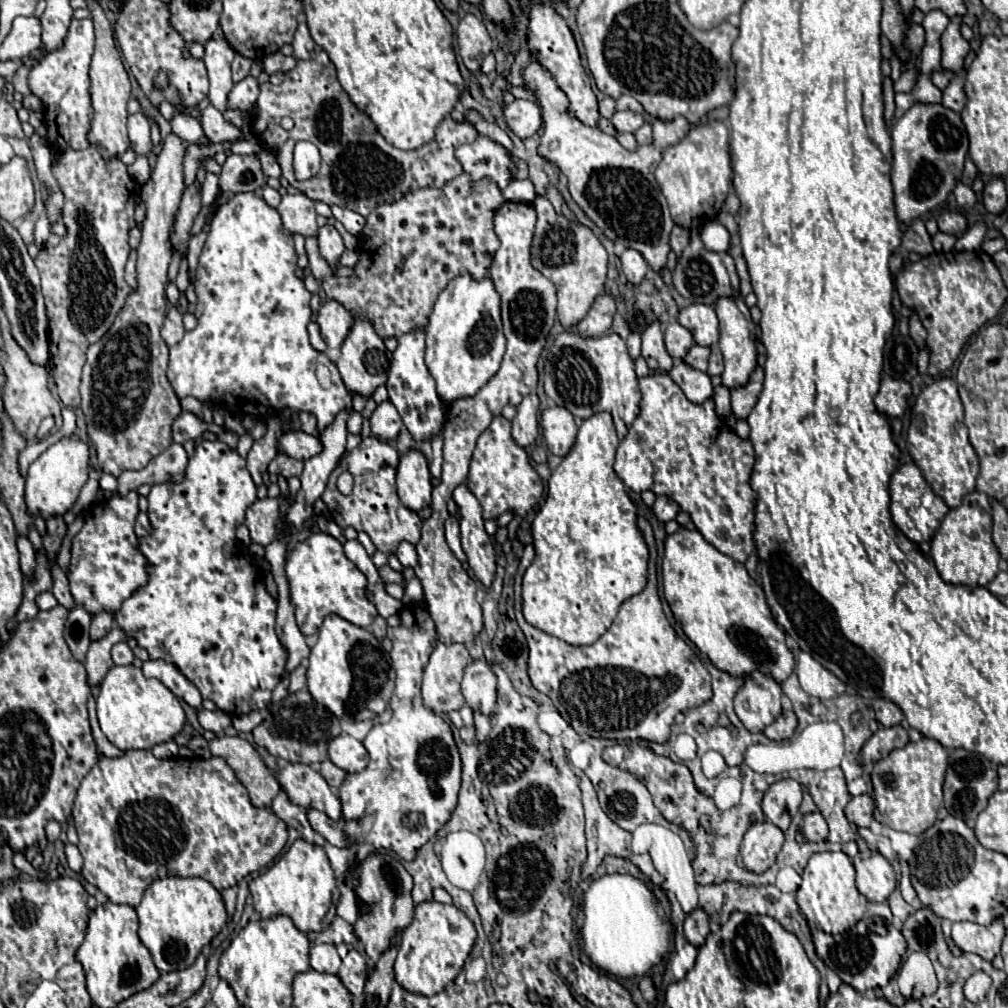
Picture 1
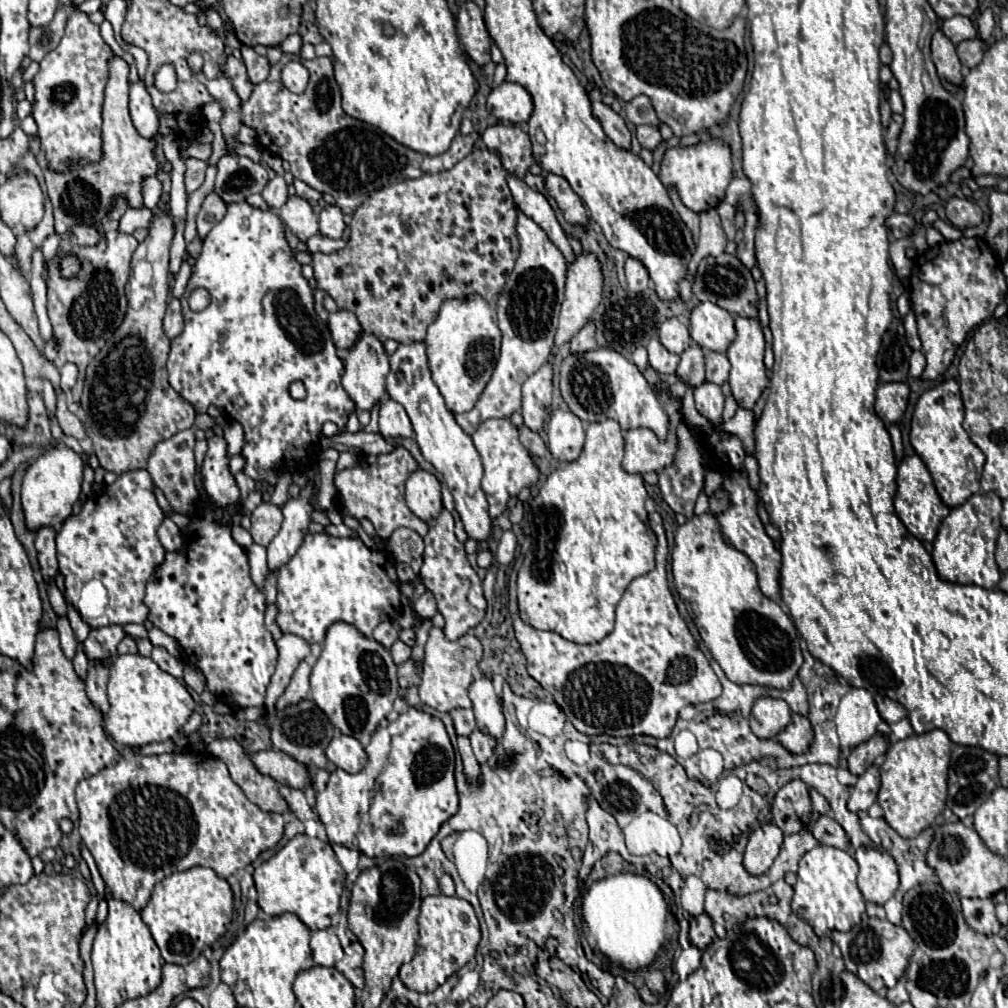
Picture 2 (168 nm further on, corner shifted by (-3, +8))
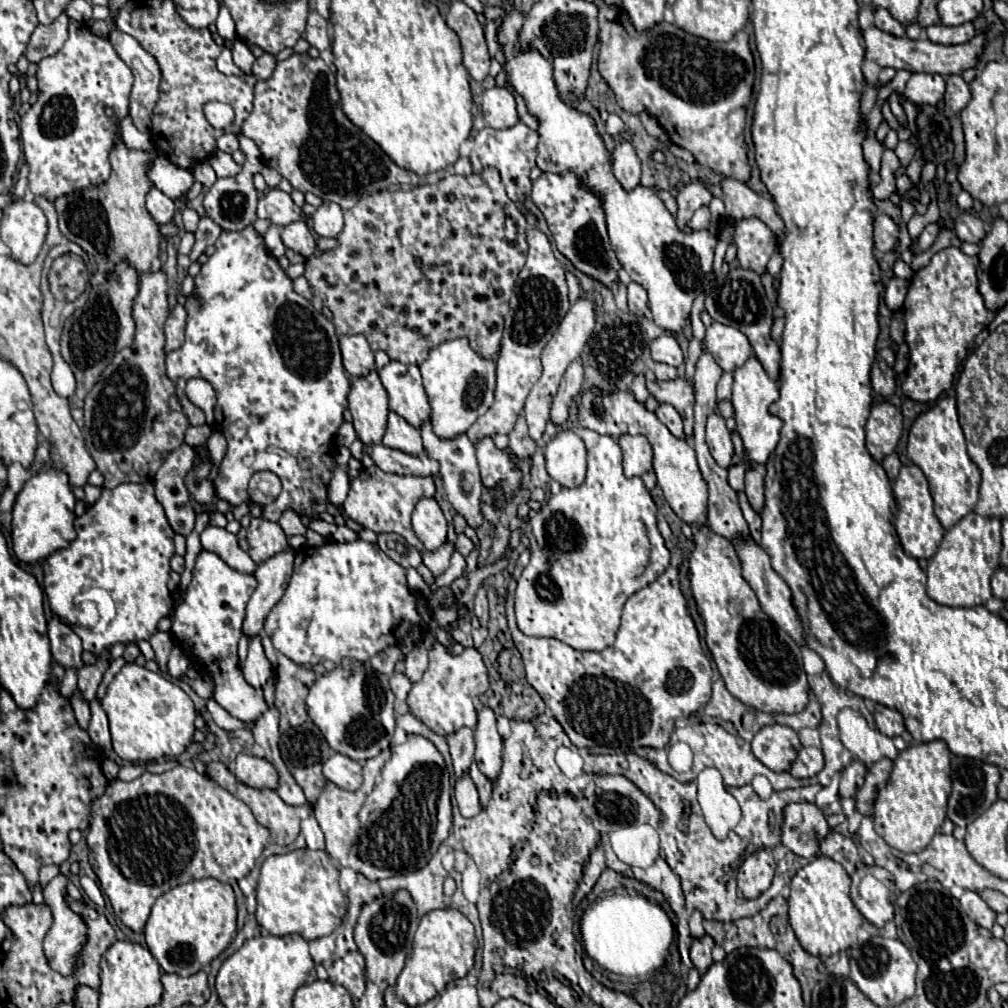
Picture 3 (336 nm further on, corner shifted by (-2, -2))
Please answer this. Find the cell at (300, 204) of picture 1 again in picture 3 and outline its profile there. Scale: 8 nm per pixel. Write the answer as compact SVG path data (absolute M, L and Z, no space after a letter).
M296 220L282 228L282 242L286 244L286 248L292 248L294 252L300 252L308 258L314 254L314 248L316 248L312 230L304 220Z

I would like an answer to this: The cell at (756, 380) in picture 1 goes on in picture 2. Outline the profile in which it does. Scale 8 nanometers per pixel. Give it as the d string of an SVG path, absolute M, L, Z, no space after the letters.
M739 408L737 414L725 422L725 430L735 434L741 442L747 454L755 454L755 438L753 438L753 412Z

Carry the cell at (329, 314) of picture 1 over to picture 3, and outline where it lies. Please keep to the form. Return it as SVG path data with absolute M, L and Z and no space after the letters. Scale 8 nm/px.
M360 334L340 336L340 350L342 350L344 368L350 376L364 376L364 374L376 370L374 352L370 350L364 336L360 336Z

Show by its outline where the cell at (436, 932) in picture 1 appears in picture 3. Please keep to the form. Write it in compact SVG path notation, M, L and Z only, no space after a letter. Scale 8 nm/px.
M442 908L428 912L414 934L412 954L406 960L402 974L394 986L398 998L408 1006L420 1006L432 1000L448 982L454 978L464 978L474 966L476 952L476 934L472 922L454 908Z

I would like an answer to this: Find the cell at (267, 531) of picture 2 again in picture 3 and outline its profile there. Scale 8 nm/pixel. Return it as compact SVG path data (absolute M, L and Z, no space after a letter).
M252 518L246 538L250 544L248 554L256 564L262 564L264 560L288 548L288 538L280 528L280 524L264 518Z

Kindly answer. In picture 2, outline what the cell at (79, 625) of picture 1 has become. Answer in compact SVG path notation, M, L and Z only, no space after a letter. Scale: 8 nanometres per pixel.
M79 644L79 648L77 648L77 656L75 656L75 660L73 660L73 666L75 666L77 676L79 676L81 680L85 680L85 678L87 678L87 666L89 666L89 662L87 662L87 658L85 658L85 652L83 652L83 646L81 646L81 644Z

